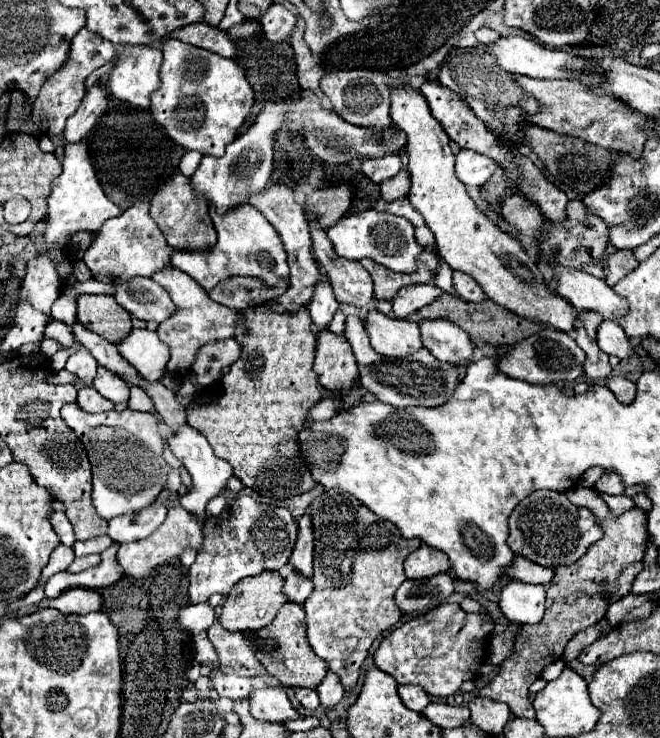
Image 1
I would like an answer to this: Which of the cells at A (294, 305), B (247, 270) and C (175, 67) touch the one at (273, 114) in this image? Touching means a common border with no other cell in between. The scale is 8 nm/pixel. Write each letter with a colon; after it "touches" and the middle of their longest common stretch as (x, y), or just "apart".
A: touches (258, 193)
B: touches (228, 211)
C: touches (224, 151)

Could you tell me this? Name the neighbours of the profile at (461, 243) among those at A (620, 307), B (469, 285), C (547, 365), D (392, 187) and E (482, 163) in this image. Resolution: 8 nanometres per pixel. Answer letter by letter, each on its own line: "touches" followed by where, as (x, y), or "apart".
A: touches (567, 300)
B: touches (474, 280)
C: touches (557, 329)
D: touches (410, 179)
E: touches (455, 174)

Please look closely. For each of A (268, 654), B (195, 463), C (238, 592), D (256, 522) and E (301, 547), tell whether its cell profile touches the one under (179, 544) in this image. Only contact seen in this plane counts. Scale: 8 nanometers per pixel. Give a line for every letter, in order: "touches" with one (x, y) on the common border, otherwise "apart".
A: apart
B: touches (191, 511)
C: apart
D: touches (203, 535)
E: apart

